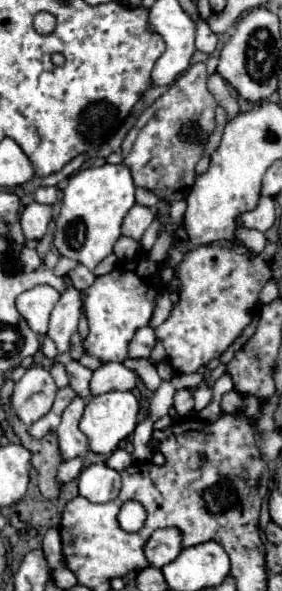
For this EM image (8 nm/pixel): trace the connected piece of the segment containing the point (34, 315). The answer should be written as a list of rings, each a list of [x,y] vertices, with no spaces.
[[[41,284],[35,286],[33,290],[25,290],[23,294],[17,296],[17,310],[19,314],[27,320],[29,328],[37,334],[45,334],[47,332],[47,324],[49,324],[49,314],[55,306],[55,302],[59,300],[59,292],[53,286]]]

